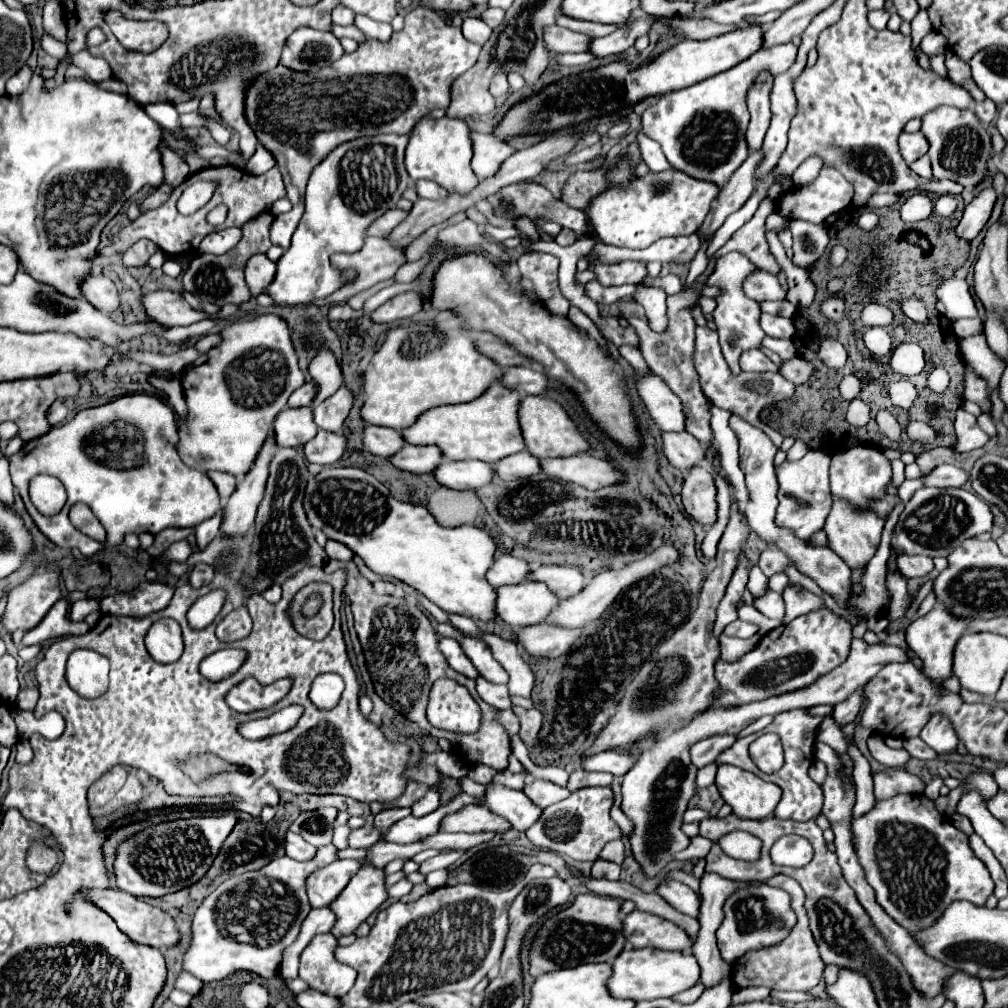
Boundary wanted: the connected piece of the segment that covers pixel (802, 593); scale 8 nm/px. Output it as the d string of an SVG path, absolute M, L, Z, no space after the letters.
M791 584L783 592L785 602L784 624L794 620L800 614L806 614L810 610L820 608L824 602L819 596L814 595L806 589L801 588L798 584Z

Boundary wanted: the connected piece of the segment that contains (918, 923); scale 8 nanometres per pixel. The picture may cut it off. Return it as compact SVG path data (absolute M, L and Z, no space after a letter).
M900 794L890 800L876 802L868 814L852 820L852 832L860 864L866 870L868 884L876 892L878 904L908 932L928 928L954 900L968 900L976 906L984 906L986 898L994 890L990 872L972 852L968 836L956 830L952 822L934 808L934 802L924 796Z

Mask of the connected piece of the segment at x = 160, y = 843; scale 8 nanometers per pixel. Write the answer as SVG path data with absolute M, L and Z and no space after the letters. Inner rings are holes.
M208 816L150 824L124 840L114 858L114 882L132 896L164 896L198 882L214 862L222 842L236 824L236 816Z

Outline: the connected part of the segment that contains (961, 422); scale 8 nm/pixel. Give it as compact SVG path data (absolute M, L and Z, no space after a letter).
M962 408L956 412L954 426L956 426L956 444L952 446L952 450L956 454L966 454L966 452L978 450L988 442L988 436L976 424L976 416L968 414Z

